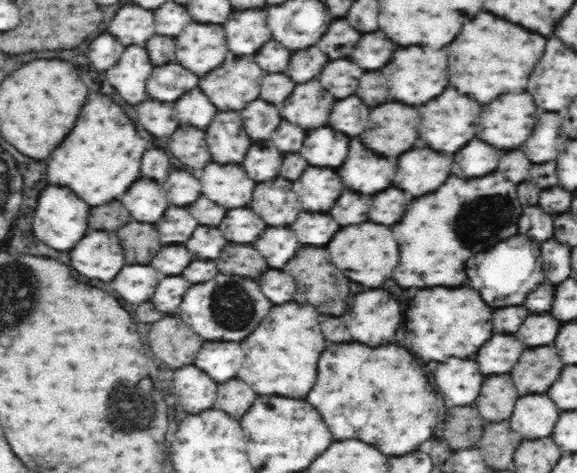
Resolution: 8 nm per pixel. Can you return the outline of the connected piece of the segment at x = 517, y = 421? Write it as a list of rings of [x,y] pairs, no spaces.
[[[546,394],[522,396],[516,402],[514,414],[510,418],[512,430],[520,432],[528,440],[544,438],[552,434],[552,428],[560,416],[560,410]]]

